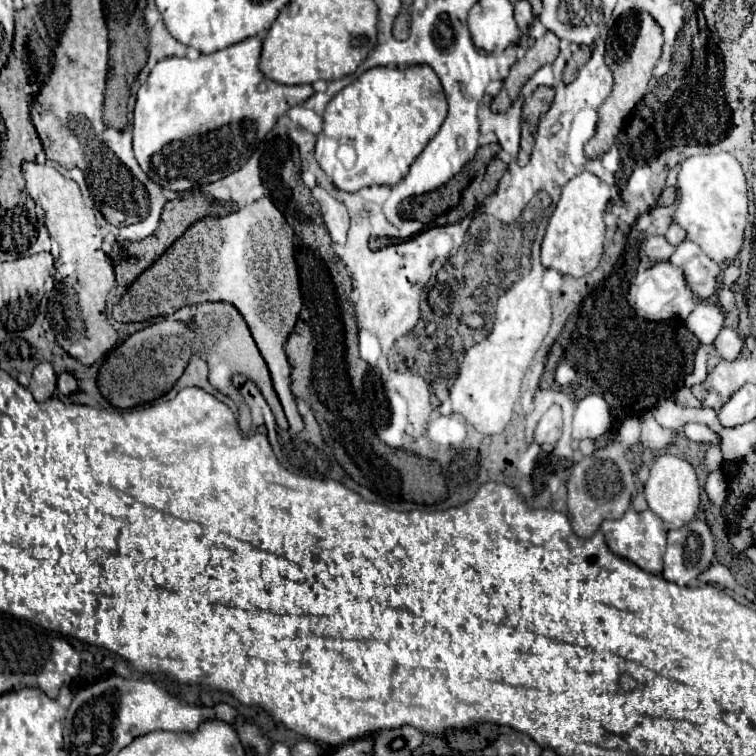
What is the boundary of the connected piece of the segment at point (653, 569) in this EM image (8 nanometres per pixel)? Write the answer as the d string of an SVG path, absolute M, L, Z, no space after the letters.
M630 508L618 520L604 520L600 530L604 532L606 544L610 546L610 550L614 550L614 554L618 554L622 558L630 558L630 562L634 562L636 566L642 566L642 570L646 570L650 574L662 572L662 566L664 566L662 558L664 558L664 550L666 550L666 532L662 530L662 520L654 518L654 514L650 514L650 510L636 512Z

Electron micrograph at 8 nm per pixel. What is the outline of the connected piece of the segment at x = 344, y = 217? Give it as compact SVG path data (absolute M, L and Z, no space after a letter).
M316 186L312 190L312 196L316 198L316 202L320 204L320 212L324 218L324 224L330 232L330 238L334 244L344 244L346 242L346 234L350 228L350 218L348 218L348 210L342 202L338 202L336 198L332 198L324 188Z

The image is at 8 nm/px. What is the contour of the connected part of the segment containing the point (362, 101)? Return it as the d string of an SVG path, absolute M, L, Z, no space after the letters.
M408 66L406 70L370 68L328 102L324 130L316 142L316 160L334 186L344 192L358 192L366 186L394 186L408 174L412 162L440 130L446 112L448 104L442 84L430 66Z

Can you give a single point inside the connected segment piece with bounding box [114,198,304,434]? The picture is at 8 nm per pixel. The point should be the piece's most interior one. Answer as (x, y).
(247, 258)

